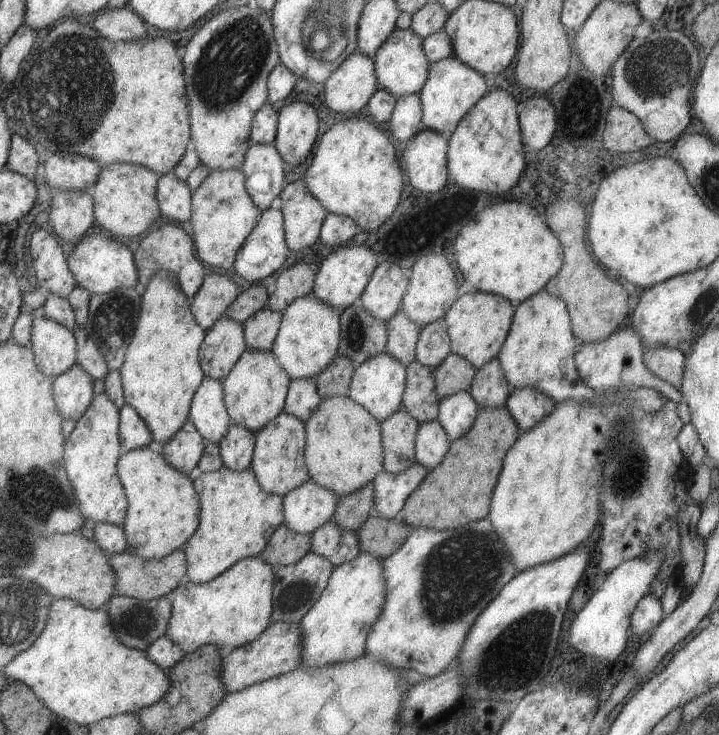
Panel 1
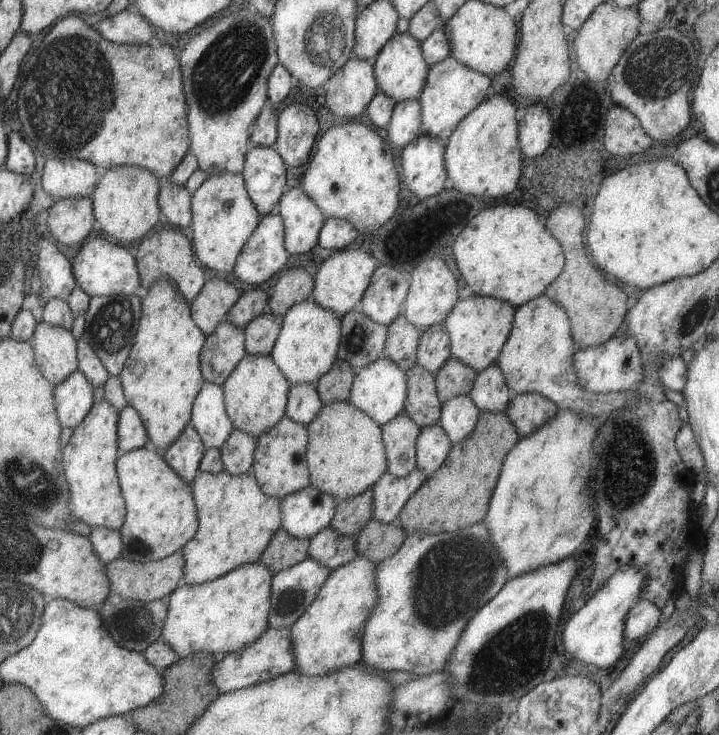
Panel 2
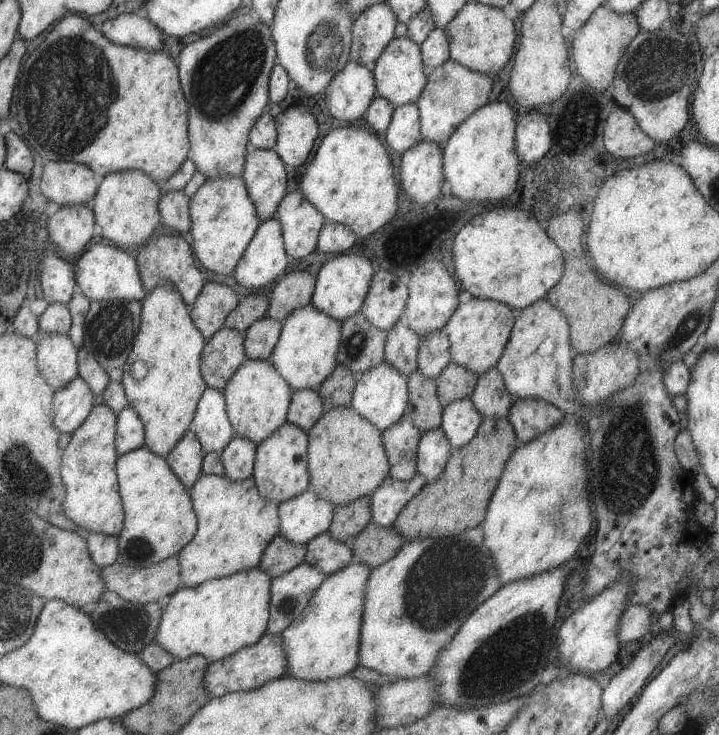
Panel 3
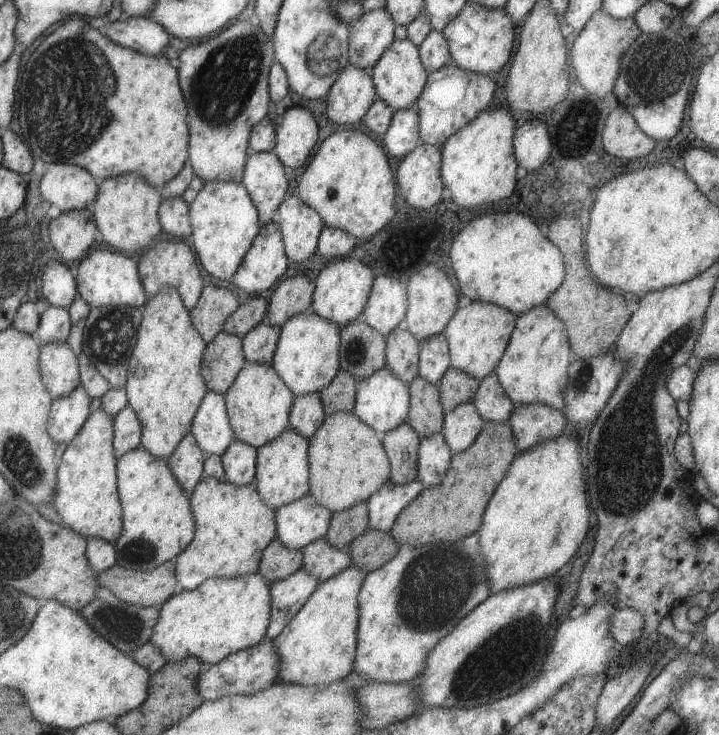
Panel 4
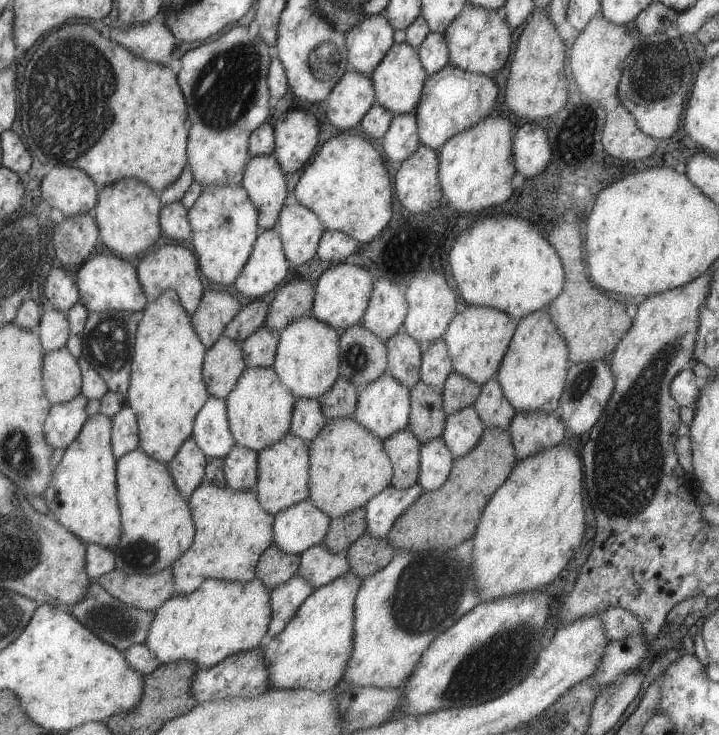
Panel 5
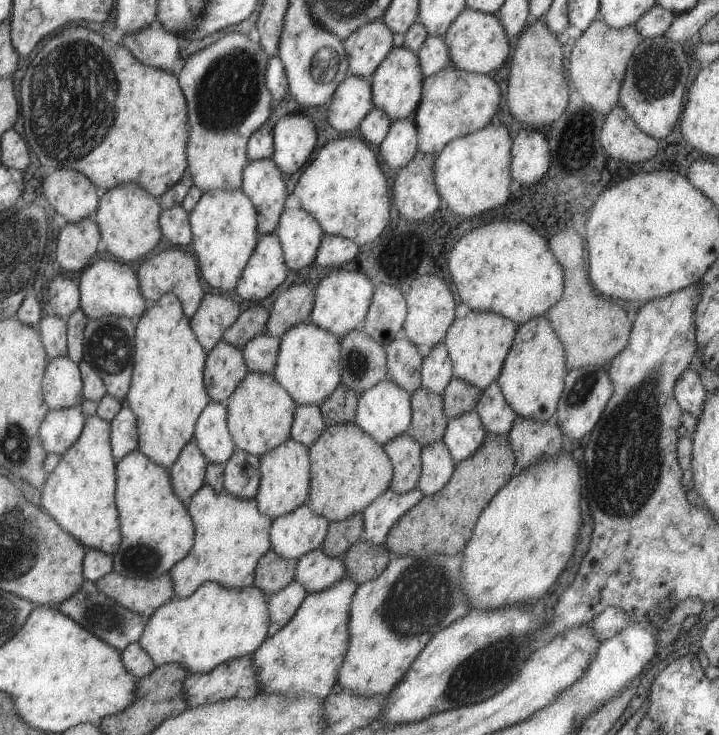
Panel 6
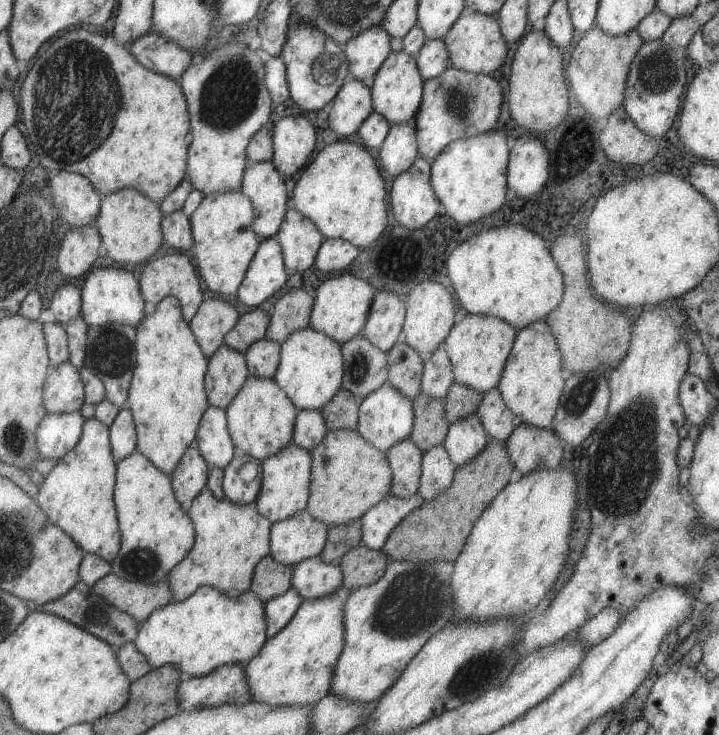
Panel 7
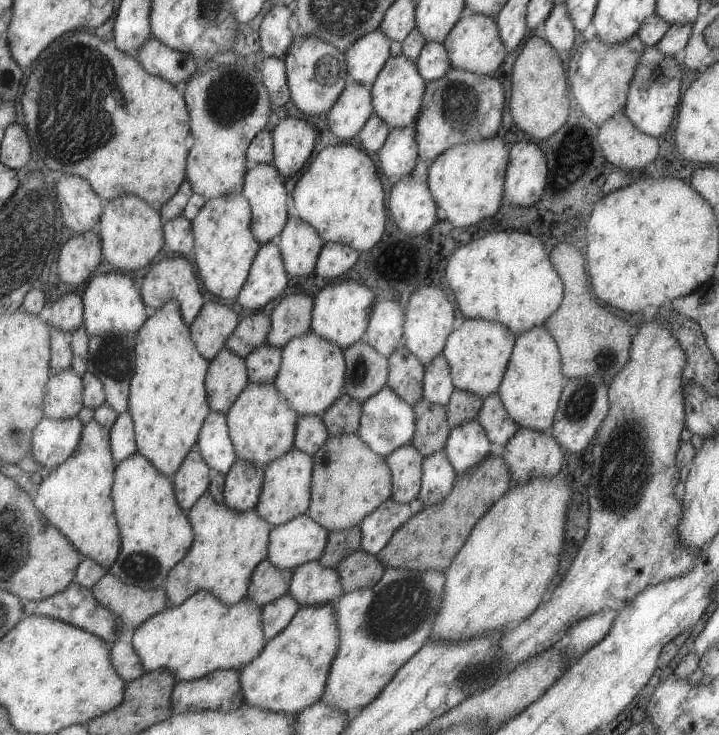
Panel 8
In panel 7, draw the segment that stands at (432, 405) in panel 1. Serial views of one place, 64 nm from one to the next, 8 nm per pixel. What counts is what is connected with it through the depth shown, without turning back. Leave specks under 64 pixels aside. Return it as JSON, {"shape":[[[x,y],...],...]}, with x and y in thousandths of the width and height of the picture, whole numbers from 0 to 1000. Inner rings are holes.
{"shape":[[[583,533],[573,544],[576,580],[569,596],[577,607],[591,615],[608,604],[616,604],[623,574],[619,569],[618,544],[599,541]]]}

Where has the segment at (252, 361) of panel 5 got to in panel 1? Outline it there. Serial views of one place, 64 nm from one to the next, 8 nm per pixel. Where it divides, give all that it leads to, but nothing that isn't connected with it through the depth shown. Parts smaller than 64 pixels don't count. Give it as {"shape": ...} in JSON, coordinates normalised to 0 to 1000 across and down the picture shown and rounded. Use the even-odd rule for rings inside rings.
{"shape":[[[371,416],[342,433],[341,438],[337,438],[342,473],[376,478],[388,449],[389,435],[391,424],[382,424]]]}

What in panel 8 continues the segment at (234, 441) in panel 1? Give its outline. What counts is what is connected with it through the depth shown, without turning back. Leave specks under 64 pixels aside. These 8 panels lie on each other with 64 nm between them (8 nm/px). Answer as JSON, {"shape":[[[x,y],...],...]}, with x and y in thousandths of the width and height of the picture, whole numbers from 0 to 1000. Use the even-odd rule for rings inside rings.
{"shape":[[[328,623],[310,650],[312,686],[330,697],[355,691],[366,659],[367,635],[353,634],[352,650],[344,650],[341,639],[344,639],[345,631],[338,623]]]}

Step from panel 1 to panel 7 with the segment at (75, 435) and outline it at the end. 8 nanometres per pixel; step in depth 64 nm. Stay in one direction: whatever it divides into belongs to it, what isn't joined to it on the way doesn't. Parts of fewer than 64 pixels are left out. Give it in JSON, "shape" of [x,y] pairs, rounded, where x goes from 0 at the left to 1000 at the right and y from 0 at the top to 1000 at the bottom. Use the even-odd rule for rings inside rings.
{"shape":[[[135,569],[118,570],[110,601],[83,623],[53,661],[51,688],[115,752],[154,765],[166,751],[167,721],[157,683],[161,630],[153,614],[150,581]]]}

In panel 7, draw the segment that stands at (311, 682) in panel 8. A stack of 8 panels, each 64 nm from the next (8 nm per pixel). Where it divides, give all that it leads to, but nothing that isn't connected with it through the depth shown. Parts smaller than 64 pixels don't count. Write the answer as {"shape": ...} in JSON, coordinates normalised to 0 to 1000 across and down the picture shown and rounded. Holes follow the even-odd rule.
{"shape":[[[471,797],[463,808],[420,815],[402,846],[339,903],[350,952],[374,961],[437,959],[459,941],[460,920],[477,884],[477,822],[485,808],[485,800]]]}

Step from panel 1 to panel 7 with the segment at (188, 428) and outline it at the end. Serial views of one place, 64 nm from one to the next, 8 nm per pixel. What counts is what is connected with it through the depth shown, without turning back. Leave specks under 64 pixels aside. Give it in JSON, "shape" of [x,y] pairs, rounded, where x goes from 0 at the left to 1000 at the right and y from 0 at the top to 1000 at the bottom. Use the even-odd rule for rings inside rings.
{"shape":[[[270,597],[252,618],[246,634],[236,645],[241,672],[252,691],[260,697],[266,682],[287,661],[289,631],[277,615]]]}

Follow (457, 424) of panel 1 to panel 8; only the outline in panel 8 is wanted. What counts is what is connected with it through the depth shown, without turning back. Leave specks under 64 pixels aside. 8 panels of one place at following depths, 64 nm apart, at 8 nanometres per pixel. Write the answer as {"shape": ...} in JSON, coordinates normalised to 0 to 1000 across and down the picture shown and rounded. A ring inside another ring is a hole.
{"shape":[[[661,569],[624,585],[619,618],[634,644],[669,627],[686,611],[672,581]]]}

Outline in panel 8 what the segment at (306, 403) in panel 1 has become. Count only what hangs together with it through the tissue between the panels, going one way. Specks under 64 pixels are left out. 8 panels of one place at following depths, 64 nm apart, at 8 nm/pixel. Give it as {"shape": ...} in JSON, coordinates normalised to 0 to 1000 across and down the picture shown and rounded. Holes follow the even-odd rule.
{"shape":[[[424,563],[424,566],[412,566],[410,574],[410,599],[408,607],[419,615],[434,620],[452,604],[455,599],[455,586],[448,573],[446,565]]]}

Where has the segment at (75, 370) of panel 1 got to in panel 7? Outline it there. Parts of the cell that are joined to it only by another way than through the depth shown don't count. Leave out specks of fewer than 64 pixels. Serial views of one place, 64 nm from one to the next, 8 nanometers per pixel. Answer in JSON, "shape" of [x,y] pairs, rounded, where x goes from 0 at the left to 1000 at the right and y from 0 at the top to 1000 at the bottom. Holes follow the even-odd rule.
{"shape":[[[110,558],[88,563],[64,562],[49,584],[51,618],[65,626],[88,623],[110,601],[115,576]]]}

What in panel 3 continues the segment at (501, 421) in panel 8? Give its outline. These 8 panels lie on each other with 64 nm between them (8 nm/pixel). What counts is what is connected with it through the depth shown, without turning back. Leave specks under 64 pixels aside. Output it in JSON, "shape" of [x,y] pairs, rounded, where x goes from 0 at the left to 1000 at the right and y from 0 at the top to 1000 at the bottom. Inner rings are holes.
{"shape":[[[687,499],[663,512],[661,529],[651,544],[670,570],[705,567],[713,550],[697,512]]]}

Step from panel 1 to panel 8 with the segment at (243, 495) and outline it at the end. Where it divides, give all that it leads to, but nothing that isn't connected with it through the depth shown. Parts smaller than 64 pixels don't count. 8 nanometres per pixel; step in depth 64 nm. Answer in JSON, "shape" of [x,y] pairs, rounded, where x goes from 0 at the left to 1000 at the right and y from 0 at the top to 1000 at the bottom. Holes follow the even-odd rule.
{"shape":[[[291,668],[280,672],[259,703],[268,721],[268,737],[260,754],[229,785],[229,811],[234,823],[249,824],[275,803],[291,803],[305,819],[321,824],[341,812],[346,790],[359,765],[370,759],[376,713],[352,693],[330,697],[313,686],[302,686]]]}

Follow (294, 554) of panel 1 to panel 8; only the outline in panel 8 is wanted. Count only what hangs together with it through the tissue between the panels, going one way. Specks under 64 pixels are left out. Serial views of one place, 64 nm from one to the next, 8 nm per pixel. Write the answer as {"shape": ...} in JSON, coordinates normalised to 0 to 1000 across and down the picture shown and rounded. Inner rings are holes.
{"shape":[[[369,759],[353,770],[342,811],[364,827],[401,807],[405,782],[405,776],[388,776]]]}

